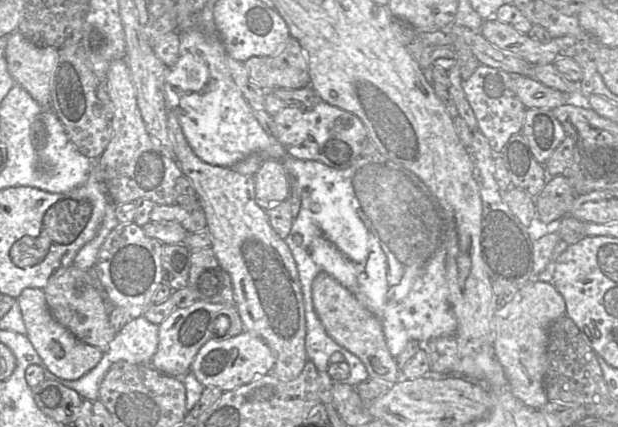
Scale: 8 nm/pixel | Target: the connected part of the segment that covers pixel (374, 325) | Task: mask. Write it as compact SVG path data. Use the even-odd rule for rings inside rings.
M320 273L312 284L312 299L328 335L362 361L369 378L394 384L401 379L402 374L388 349L381 323L350 291L329 274Z

